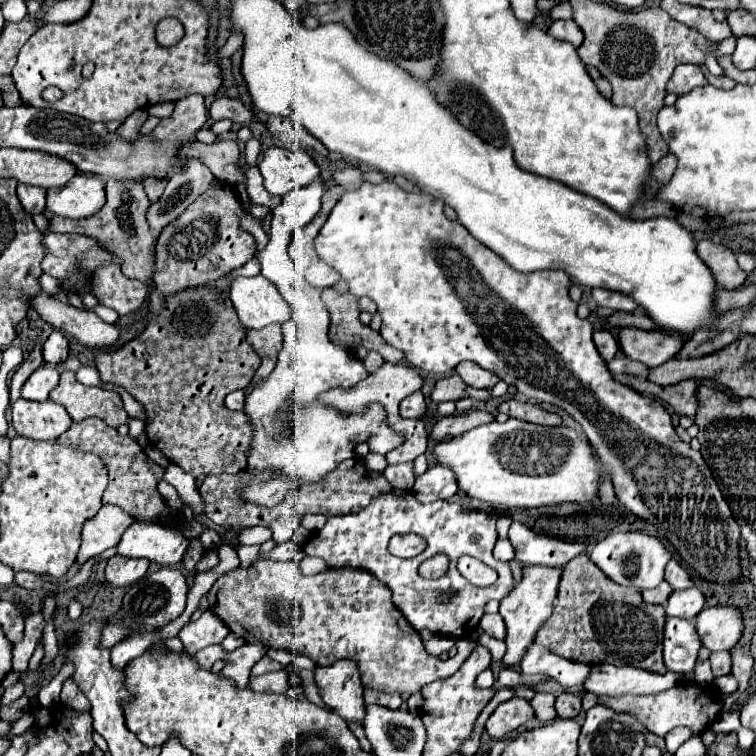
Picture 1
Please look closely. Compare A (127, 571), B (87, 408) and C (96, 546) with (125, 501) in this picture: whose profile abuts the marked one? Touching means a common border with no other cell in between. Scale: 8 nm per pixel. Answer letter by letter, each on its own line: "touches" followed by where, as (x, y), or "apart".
A: apart
B: touches (96, 417)
C: touches (121, 509)

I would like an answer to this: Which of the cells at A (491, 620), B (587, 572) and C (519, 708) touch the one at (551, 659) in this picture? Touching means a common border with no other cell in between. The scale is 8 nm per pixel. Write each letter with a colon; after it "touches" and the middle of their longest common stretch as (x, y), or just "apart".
A: apart
B: touches (561, 655)
C: apart

